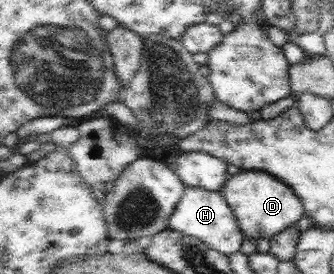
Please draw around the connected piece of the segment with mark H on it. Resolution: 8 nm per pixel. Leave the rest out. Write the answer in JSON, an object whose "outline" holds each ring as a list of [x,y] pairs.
{"outline":[[[187,186],[182,201],[178,203],[178,210],[170,221],[170,227],[183,234],[200,237],[214,249],[231,256],[244,247],[247,237],[223,192],[210,191],[203,187]]]}

